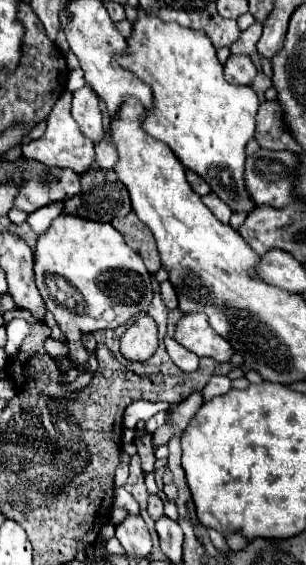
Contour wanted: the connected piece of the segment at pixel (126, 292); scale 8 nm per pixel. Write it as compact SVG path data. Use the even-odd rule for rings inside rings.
M60 215L46 233L38 235L34 249L34 279L68 341L68 359L76 369L88 369L88 349L82 343L84 333L116 329L132 315L146 311L152 301L152 275L146 271L138 253L134 253L122 235L110 223L86 221L74 215Z

